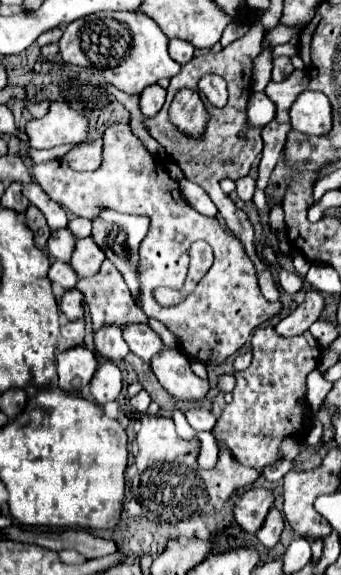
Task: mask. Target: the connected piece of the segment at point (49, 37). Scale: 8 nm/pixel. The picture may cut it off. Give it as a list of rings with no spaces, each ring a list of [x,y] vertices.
[[[53,28],[53,30],[45,32],[45,34],[41,34],[41,36],[37,38],[37,44],[39,44],[39,46],[55,44],[55,42],[59,42],[59,38],[61,38],[61,36],[63,36],[63,30],[61,30],[61,28]]]

